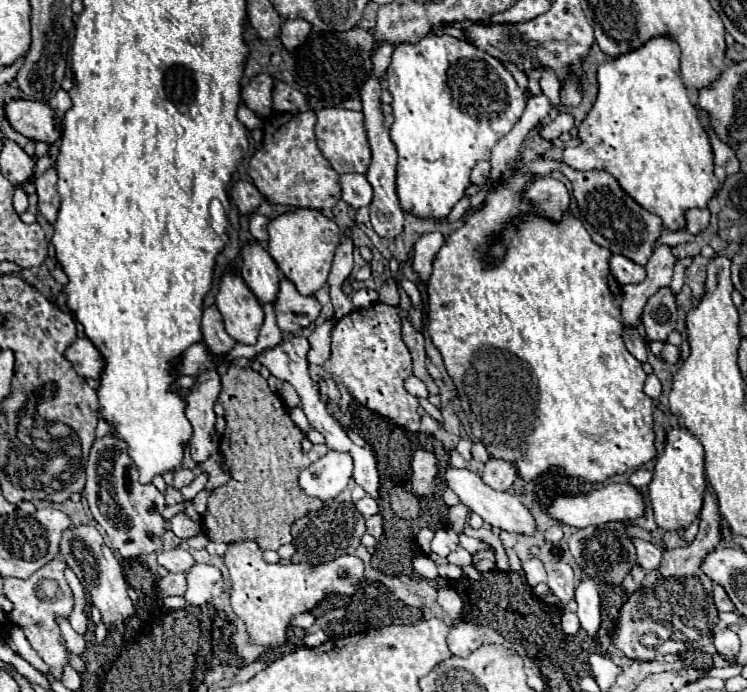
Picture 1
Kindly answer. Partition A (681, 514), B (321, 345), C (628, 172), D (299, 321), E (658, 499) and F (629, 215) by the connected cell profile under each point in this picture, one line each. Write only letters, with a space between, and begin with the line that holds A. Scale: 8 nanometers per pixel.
A E
B
C
D
F

